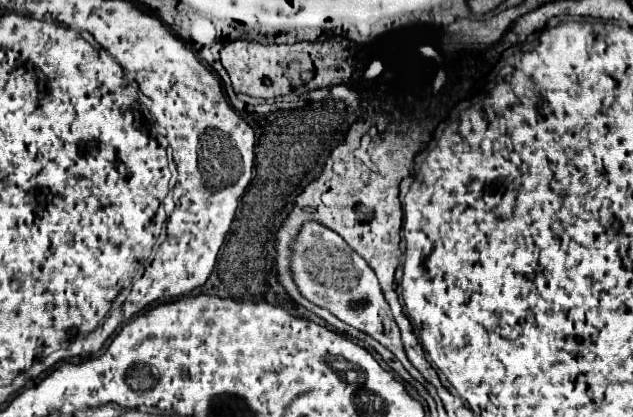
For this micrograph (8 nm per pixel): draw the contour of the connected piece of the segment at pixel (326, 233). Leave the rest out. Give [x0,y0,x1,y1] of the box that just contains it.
[292,223,436,397]

